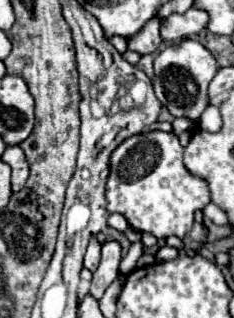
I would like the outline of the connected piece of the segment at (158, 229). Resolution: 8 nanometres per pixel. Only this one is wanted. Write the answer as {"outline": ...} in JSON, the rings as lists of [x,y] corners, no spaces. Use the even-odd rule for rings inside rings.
{"outline":[[[143,132],[127,138],[109,160],[107,214],[121,214],[137,232],[149,232],[157,240],[167,236],[185,238],[193,228],[193,216],[209,202],[209,186],[189,174],[183,164],[183,146],[173,132]]]}

